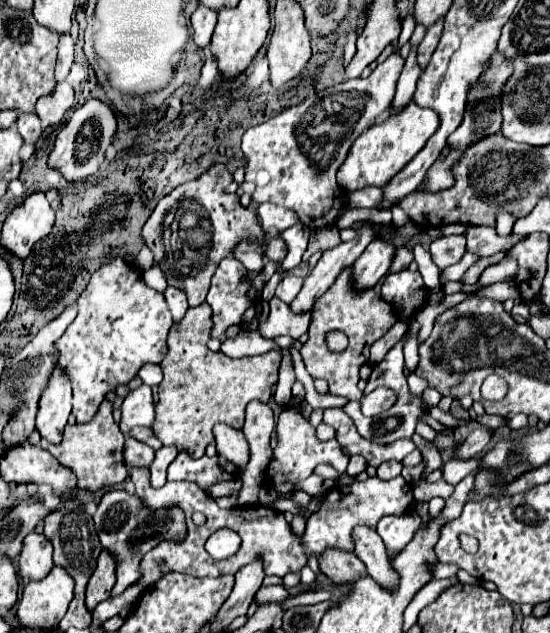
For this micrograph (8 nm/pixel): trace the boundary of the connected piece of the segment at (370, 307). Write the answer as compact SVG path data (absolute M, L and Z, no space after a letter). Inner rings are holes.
M345 270L335 284L313 304L313 320L309 326L309 340L301 346L301 356L307 366L307 372L311 378L323 378L329 384L329 392L335 396L343 396L347 400L357 400L361 404L363 416L377 416L385 412L393 402L395 394L384 386L377 387L371 394L365 394L357 388L359 382L359 370L369 358L369 348L375 340L379 340L393 324L397 322L395 310L391 304L383 304L379 296L373 290L363 292L363 296L351 296L351 282L349 282L349 270ZM327 330L343 330L349 336L349 346L335 354L329 352L325 346L325 332Z

